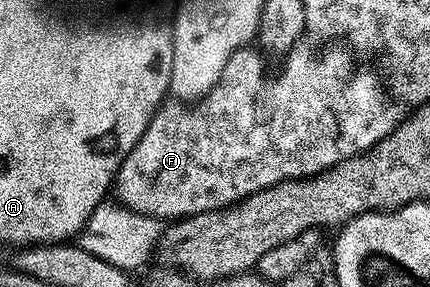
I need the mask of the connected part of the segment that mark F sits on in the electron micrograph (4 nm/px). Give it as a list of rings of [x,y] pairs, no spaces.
[[[341,44],[332,49],[326,49],[323,53],[298,53],[291,51],[285,54],[282,70],[275,77],[269,77],[266,74],[267,58],[263,56],[257,48],[247,47],[237,49],[228,59],[228,67],[220,75],[220,79],[211,87],[209,93],[200,101],[190,104],[171,103],[163,104],[157,115],[152,119],[152,123],[144,131],[144,135],[132,147],[132,151],[124,159],[124,163],[118,169],[116,178],[116,193],[118,189],[117,200],[126,208],[131,209],[134,213],[142,213],[146,217],[156,217],[159,219],[181,219],[191,217],[197,213],[211,213],[217,209],[228,209],[250,197],[253,193],[264,191],[281,181],[301,181],[309,177],[317,177],[319,173],[326,172],[327,169],[333,168],[334,165],[346,161],[350,157],[356,157],[370,152],[371,149],[381,145],[386,136],[398,128],[400,116],[396,110],[390,106],[392,102],[391,94],[382,86],[382,81],[370,69],[354,69],[355,54],[349,48],[341,49]]]

